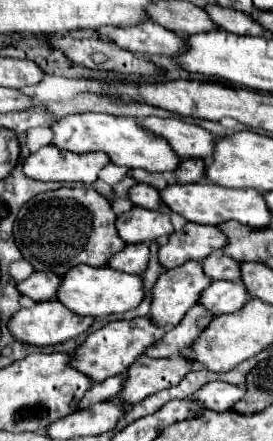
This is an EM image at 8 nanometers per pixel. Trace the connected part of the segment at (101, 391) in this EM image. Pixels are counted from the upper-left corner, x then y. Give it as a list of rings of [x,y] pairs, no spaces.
[[[114,375],[102,383],[92,383],[92,387],[86,391],[86,397],[82,397],[82,401],[78,403],[78,409],[88,409],[94,403],[112,399],[114,395],[120,393],[118,389],[122,389],[122,381],[124,381],[124,375]]]

